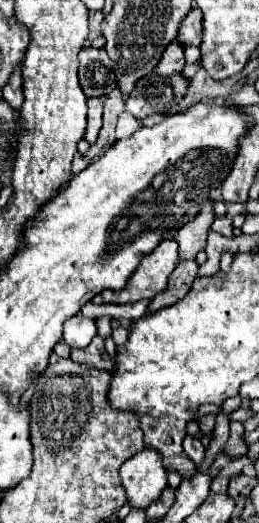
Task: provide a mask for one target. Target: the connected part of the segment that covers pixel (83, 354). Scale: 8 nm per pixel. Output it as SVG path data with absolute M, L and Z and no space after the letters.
M94 337L92 343L86 349L72 349L70 359L76 361L76 363L82 363L82 365L104 369L104 371L114 369L112 361L110 361L110 357L108 357L108 353L104 349L104 339L102 337Z

